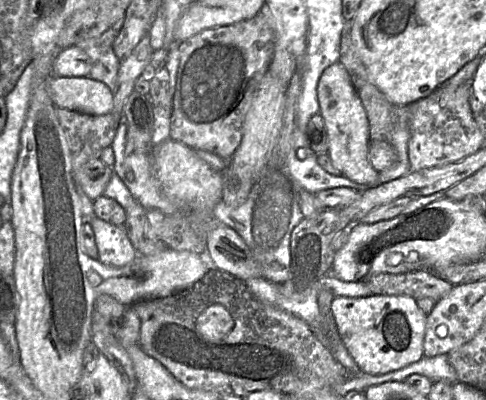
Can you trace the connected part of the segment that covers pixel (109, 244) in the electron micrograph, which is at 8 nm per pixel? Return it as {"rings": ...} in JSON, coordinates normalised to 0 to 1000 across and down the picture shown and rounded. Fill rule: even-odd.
{"rings":[[[200,540],[175,553],[189,565],[208,658],[251,668],[278,648],[282,628],[270,610],[257,568],[230,563]]]}

